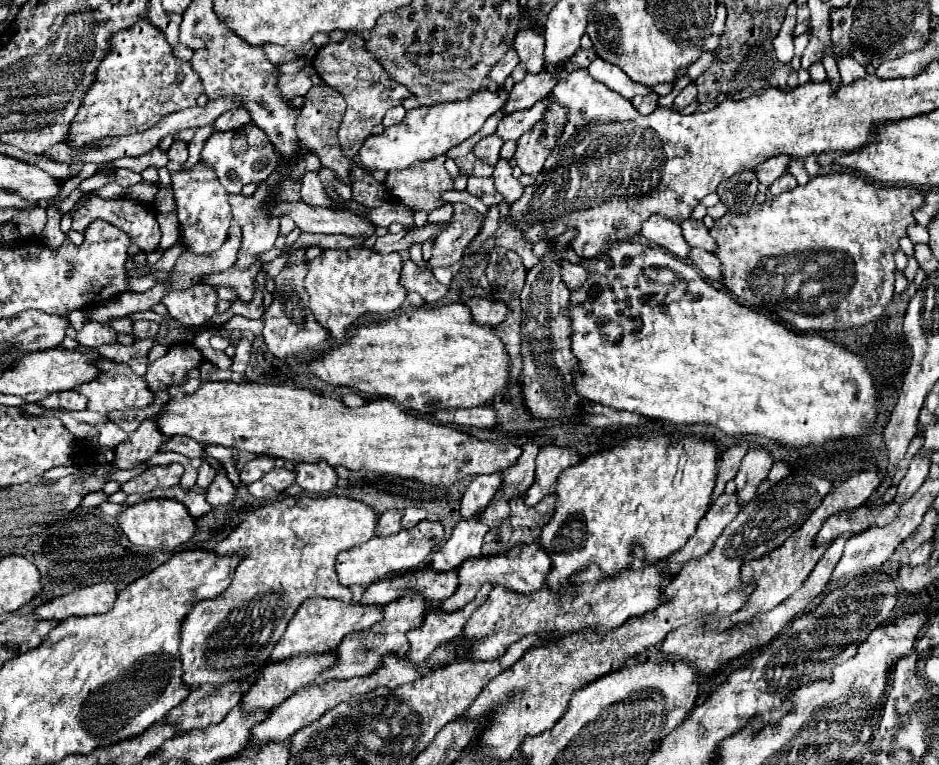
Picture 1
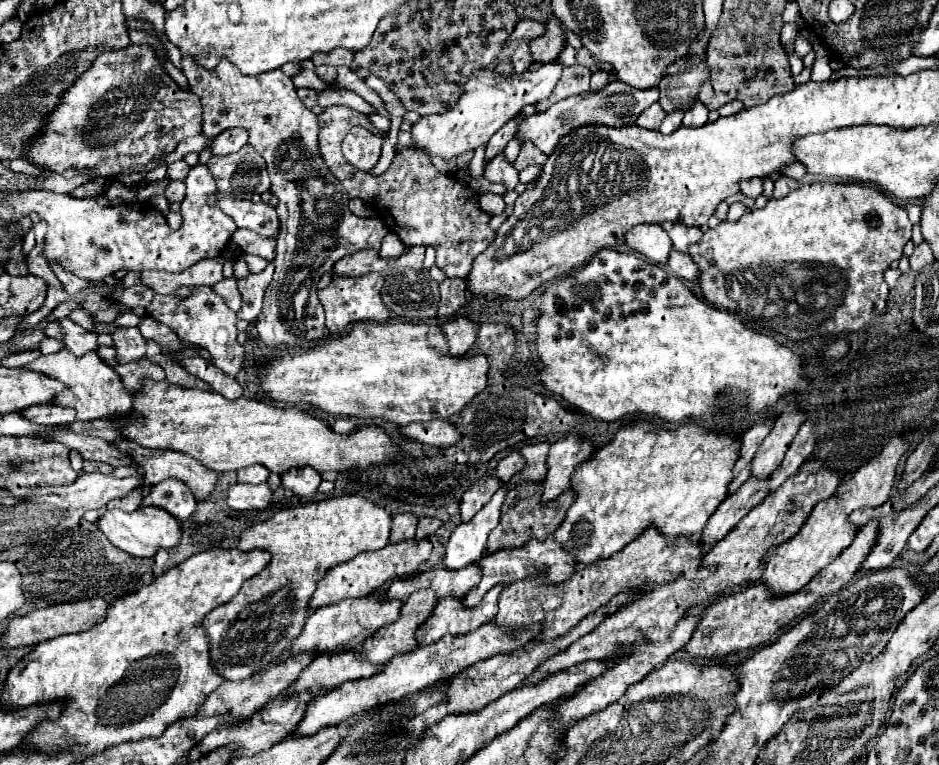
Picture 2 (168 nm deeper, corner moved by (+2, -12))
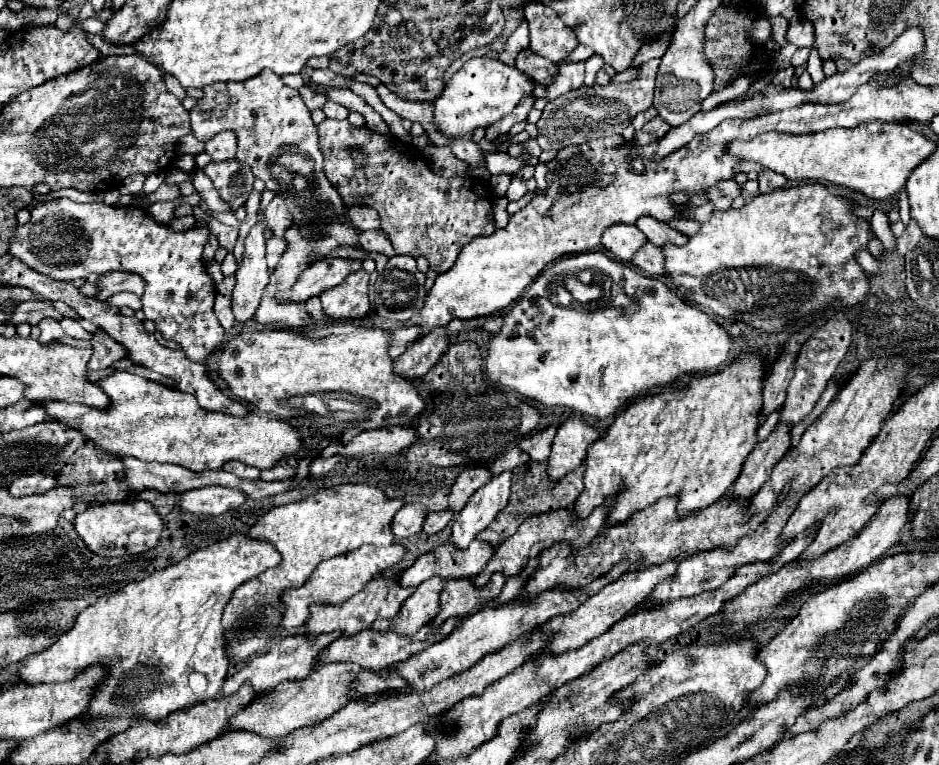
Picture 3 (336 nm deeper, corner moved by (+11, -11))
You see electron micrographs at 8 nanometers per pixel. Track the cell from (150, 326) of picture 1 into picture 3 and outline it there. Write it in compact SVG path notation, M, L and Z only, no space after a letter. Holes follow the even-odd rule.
M97 329L93 333L91 343L93 343L93 357L87 365L91 371L111 367L115 361L127 357L127 349L121 343L117 343L113 337L109 337L103 329Z

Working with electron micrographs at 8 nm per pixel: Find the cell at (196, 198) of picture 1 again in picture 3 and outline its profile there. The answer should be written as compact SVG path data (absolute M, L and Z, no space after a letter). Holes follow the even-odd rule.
M49 199L49 201L45 201L45 203L39 203L39 205L33 209L33 223L28 222L23 226L18 226L17 233L15 234L13 241L11 241L11 243L13 242L13 251L10 251L9 247L9 255L21 259L21 261L23 261L25 265L29 265L31 269L35 269L35 271L39 271L39 273L43 273L43 275L47 275L47 277L51 277L51 279L59 279L59 281L75 281L75 279L87 277L89 273L103 275L103 273L107 273L107 271L135 271L135 273L139 273L139 275L147 281L145 295L141 297L141 301L143 301L143 309L141 309L141 311L143 311L145 319L153 321L153 323L157 325L157 331L161 331L165 339L171 339L171 341L179 343L191 361L207 363L207 361L215 355L215 351L223 345L223 339L225 339L225 331L223 331L223 327L221 327L221 323L219 323L219 319L215 317L215 311L213 311L215 285L213 285L213 279L209 277L209 273L205 271L205 267L203 267L203 263L201 263L201 253L203 253L203 247L205 247L209 235L211 235L211 231L209 231L207 225L201 225L201 227L197 225L197 227L193 227L193 229L189 229L189 231L173 231L173 229L165 229L165 225L157 223L157 221L149 215L147 209L137 207L137 205L109 207L109 205L105 205L105 203L89 203L89 205L81 205L81 203L73 203L71 199Z

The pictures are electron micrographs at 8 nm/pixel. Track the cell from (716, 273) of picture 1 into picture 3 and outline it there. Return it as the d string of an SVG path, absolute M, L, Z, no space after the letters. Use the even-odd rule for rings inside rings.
M647 243L647 247L643 247L643 251L639 251L639 255L635 255L633 265L643 269L647 275L663 275L665 273L665 257L663 257L661 247Z

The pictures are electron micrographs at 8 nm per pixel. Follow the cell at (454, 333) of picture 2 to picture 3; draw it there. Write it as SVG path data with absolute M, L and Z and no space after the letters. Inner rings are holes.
M435 327L431 333L419 337L405 349L405 353L395 361L395 371L399 371L399 375L411 375L413 379L423 377L439 361L447 347L447 327Z

